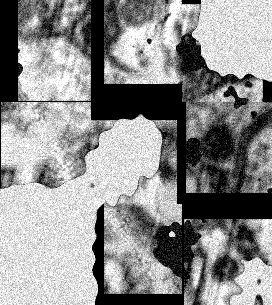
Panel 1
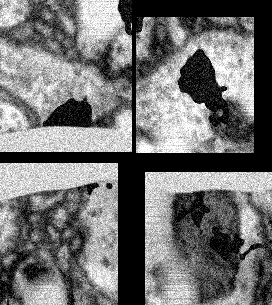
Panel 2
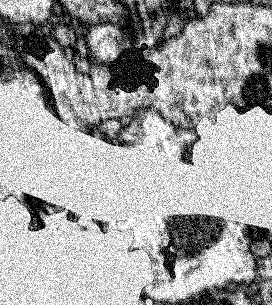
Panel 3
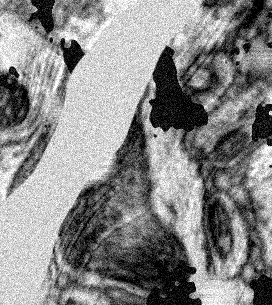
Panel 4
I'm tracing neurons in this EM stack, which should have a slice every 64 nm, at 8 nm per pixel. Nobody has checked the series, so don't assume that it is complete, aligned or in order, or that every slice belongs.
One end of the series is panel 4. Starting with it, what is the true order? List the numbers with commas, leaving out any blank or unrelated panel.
4, 1, 2, 3

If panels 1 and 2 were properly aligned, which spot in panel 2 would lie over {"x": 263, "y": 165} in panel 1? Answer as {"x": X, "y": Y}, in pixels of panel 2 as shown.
{"x": 1, "y": 207}

